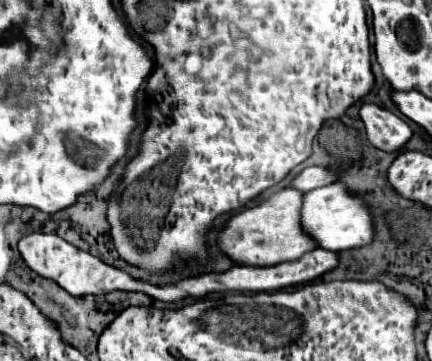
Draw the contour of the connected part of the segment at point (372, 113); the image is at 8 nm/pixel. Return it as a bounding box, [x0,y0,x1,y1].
[360,103,412,153]

